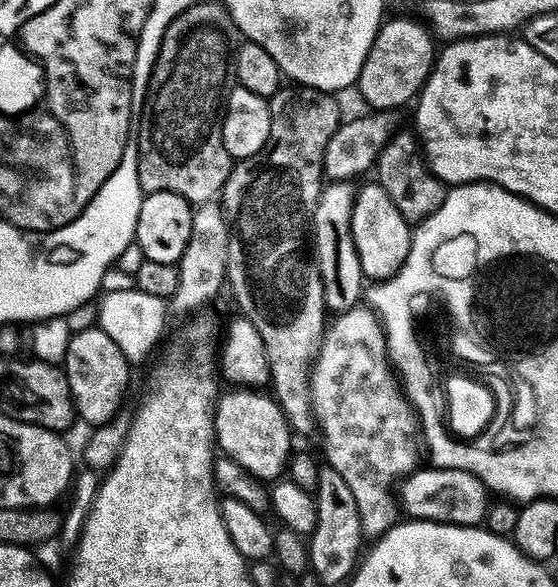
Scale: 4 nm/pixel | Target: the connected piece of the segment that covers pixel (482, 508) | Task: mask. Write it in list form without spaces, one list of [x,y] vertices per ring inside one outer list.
[[[430,464],[407,474],[400,483],[400,506],[405,517],[420,522],[443,522],[449,526],[481,527],[486,520],[486,511],[492,505],[486,486],[472,472],[440,468]]]

